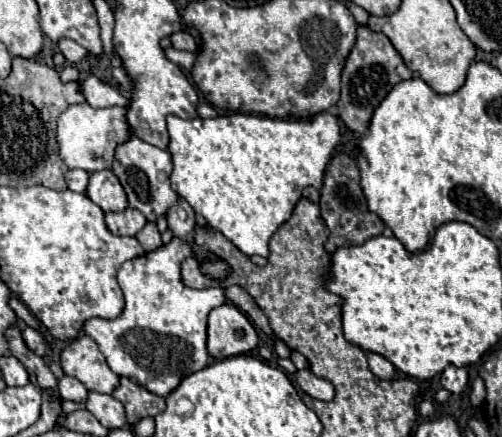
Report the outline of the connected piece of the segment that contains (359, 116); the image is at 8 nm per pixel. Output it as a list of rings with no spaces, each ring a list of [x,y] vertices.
[[[366,25],[358,27],[356,43],[346,59],[342,69],[342,97],[336,103],[338,119],[354,133],[364,135],[366,127],[370,125],[370,115],[374,115],[374,107],[382,103],[382,99],[392,91],[396,83],[402,79],[412,77],[412,71],[404,65],[398,51],[392,47],[390,39],[382,33],[370,31]]]

